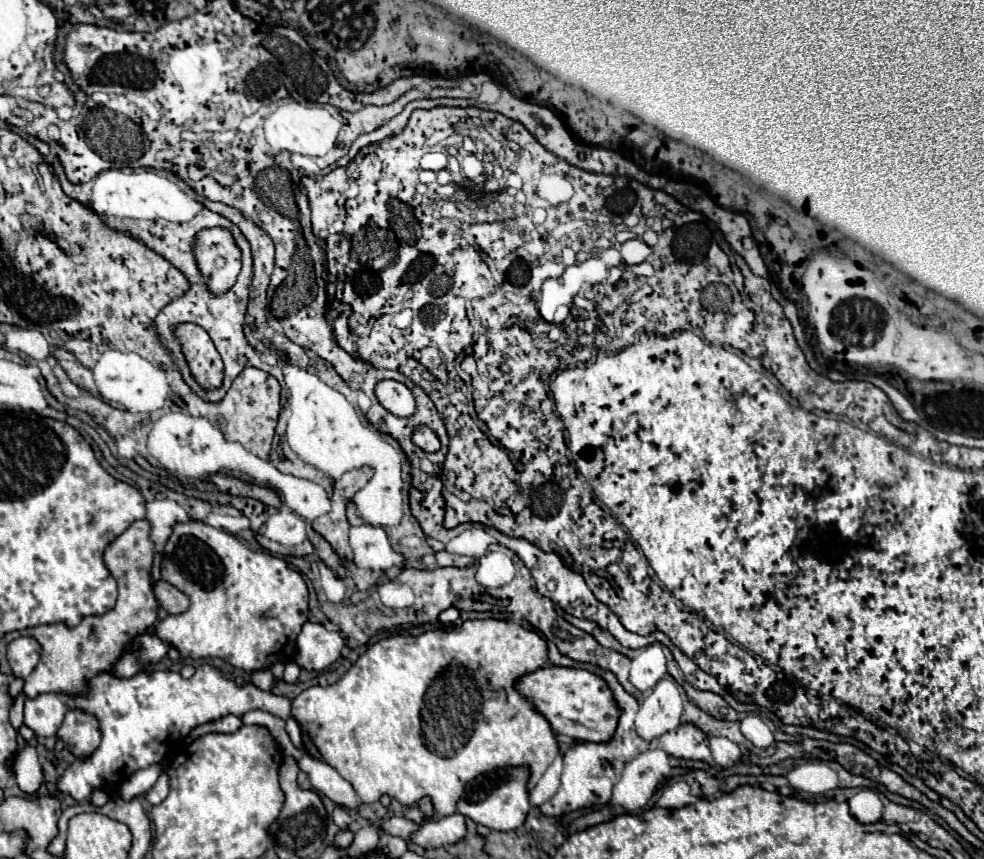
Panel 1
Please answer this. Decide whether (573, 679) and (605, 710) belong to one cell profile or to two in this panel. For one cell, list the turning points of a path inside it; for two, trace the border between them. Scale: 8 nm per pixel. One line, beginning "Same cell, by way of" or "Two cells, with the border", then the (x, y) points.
Same cell, by way of (589, 693)

